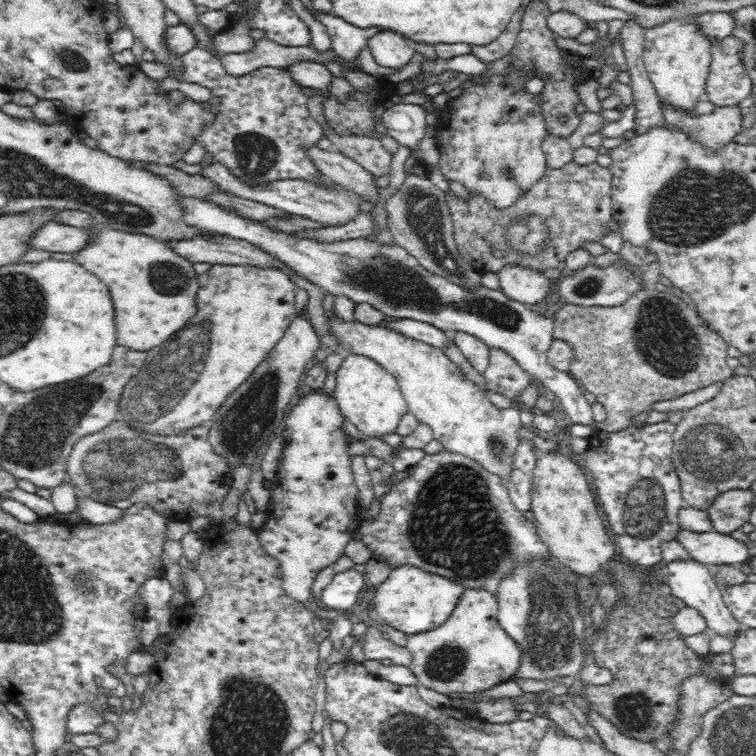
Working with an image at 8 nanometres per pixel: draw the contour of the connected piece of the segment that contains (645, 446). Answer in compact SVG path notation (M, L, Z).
M666 420L614 433L595 430L587 438L588 447L581 455L592 474L598 504L610 523L615 544L625 559L641 567L663 561L660 546L666 540L676 539L680 529L678 512L686 506L680 492L680 477L671 461L676 426Z

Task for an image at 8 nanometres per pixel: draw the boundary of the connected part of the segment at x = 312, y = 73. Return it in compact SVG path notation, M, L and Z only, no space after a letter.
M302 60L287 67L289 76L294 77L305 91L322 93L332 85L333 74L326 65L314 60Z

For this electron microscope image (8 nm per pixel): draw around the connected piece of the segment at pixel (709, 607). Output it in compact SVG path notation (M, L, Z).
M688 558L686 560L674 560L667 563L665 570L670 594L679 600L682 600L688 607L698 610L700 615L706 621L706 624L708 624L708 628L716 630L716 633L725 634L725 637L729 638L729 636L726 636L726 633L734 632L734 630L738 628L739 622L736 619L733 619L733 615L722 599L722 590L714 579L713 569L698 562L697 560Z

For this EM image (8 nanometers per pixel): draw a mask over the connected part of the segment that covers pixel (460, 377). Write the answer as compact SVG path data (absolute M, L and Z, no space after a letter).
M335 312L327 318L327 327L329 334L340 340L344 350L371 357L395 376L409 410L420 423L432 430L433 438L444 449L475 460L500 478L500 482L510 482L516 470L512 464L518 452L518 430L524 424L514 406L508 410L498 410L492 406L487 393L479 390L472 380L468 380L441 348L414 340L390 327L367 325L356 319L344 321Z

